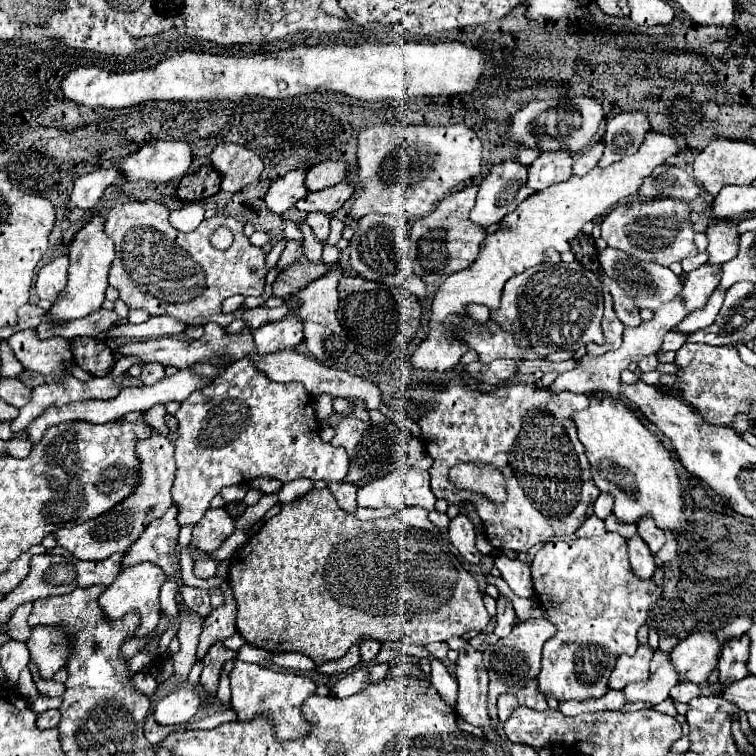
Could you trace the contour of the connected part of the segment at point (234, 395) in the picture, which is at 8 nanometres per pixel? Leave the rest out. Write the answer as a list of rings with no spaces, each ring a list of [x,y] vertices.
[[[250,357],[234,361],[212,383],[194,391],[178,409],[178,441],[176,441],[176,481],[172,487],[172,499],[178,507],[178,523],[198,523],[210,501],[226,485],[246,483],[258,477],[278,479],[288,483],[292,479],[324,479],[342,481],[348,471],[348,455],[342,447],[322,443],[318,439],[318,421],[310,395],[300,383],[276,383],[268,379]]]

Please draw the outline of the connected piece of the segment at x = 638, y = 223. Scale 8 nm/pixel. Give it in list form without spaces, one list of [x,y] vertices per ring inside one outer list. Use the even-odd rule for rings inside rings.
[[[654,199],[632,205],[622,205],[610,211],[602,221],[602,239],[614,247],[624,251],[630,257],[640,261],[652,261],[664,267],[672,263],[680,263],[686,257],[696,255],[694,245],[694,227],[690,223],[688,203],[676,199]]]

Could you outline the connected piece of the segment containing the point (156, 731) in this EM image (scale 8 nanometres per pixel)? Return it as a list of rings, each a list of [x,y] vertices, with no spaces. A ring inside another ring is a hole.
[[[152,713],[146,717],[146,723],[144,723],[144,735],[146,735],[146,739],[150,741],[150,743],[160,743],[162,739],[166,739],[166,735],[168,733],[172,733],[174,731],[174,727],[164,727],[164,725],[160,725],[160,723],[156,723],[154,721],[154,717],[152,717]]]

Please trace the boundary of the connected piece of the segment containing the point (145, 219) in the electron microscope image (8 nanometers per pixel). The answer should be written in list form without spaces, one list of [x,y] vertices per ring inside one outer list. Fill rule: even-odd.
[[[128,201],[128,203],[120,203],[120,205],[112,207],[112,211],[108,213],[106,225],[104,225],[106,235],[116,245],[116,259],[112,261],[108,283],[118,289],[120,299],[130,309],[142,309],[142,311],[146,311],[154,317],[156,315],[170,315],[170,317],[180,319],[182,323],[192,325],[192,327],[206,325],[208,321],[214,321],[222,327],[230,325],[232,317],[220,315],[222,301],[230,295],[236,295],[236,293],[262,295],[264,277],[266,277],[266,271],[264,271],[264,257],[266,255],[264,255],[264,251],[260,247],[250,245],[250,241],[242,233],[242,225],[232,217],[216,215],[216,217],[204,219],[198,225],[198,229],[194,229],[190,233],[180,233],[170,225],[168,215],[170,215],[170,211],[158,201],[146,201],[146,203]],[[218,227],[228,227],[234,233],[234,241],[226,251],[214,249],[210,245],[210,235]]]

